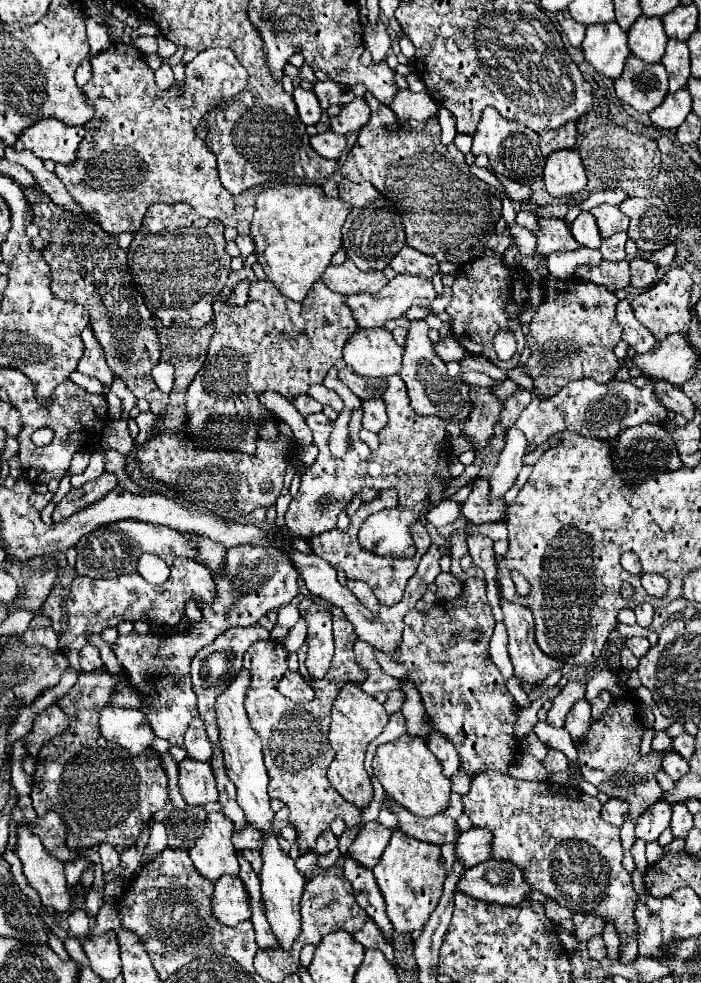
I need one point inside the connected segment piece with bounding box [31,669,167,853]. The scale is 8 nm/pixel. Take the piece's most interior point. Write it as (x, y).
(105, 795)

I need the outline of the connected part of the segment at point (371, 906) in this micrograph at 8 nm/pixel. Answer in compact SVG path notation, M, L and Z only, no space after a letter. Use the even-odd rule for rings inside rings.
M345 857L343 869L345 869L345 877L353 885L355 899L357 899L359 907L367 911L367 915L377 923L377 927L383 931L385 939L391 943L393 925L389 923L389 917L385 913L385 901L383 901L383 895L375 883L371 869L357 865L351 857Z

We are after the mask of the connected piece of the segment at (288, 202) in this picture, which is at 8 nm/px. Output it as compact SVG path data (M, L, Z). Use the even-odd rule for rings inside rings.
M277 185L257 195L251 221L257 263L269 281L291 301L303 301L313 283L329 267L333 253L341 247L341 227L349 213L341 199L325 197L317 185Z

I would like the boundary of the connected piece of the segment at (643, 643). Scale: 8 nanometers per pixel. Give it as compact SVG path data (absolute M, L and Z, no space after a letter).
M629 637L629 639L625 641L625 645L631 649L631 653L633 653L635 657L643 657L643 655L647 653L647 649L651 647L645 637Z

